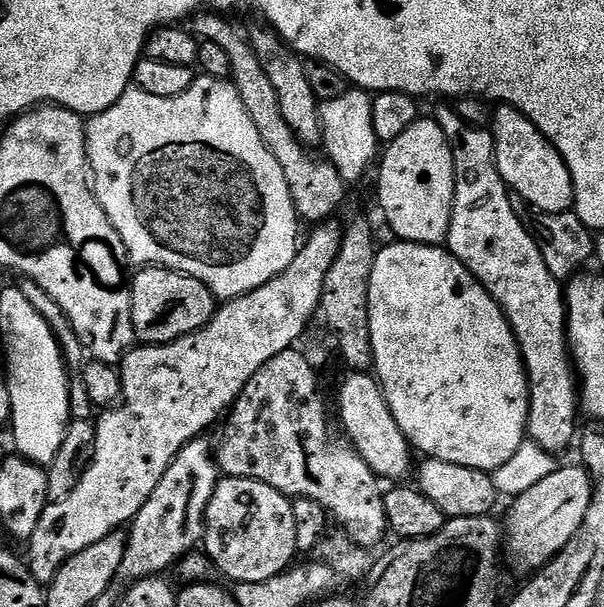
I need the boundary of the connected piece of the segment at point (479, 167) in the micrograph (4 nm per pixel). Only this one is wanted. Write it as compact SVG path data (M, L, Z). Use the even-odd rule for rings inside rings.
M441 104L435 121L443 128L455 164L455 200L447 249L483 284L515 332L529 378L528 437L555 456L578 437L579 383L569 352L567 307L562 283L551 276L527 228L511 208L510 189L497 167L495 140L489 128L467 124L456 109Z

